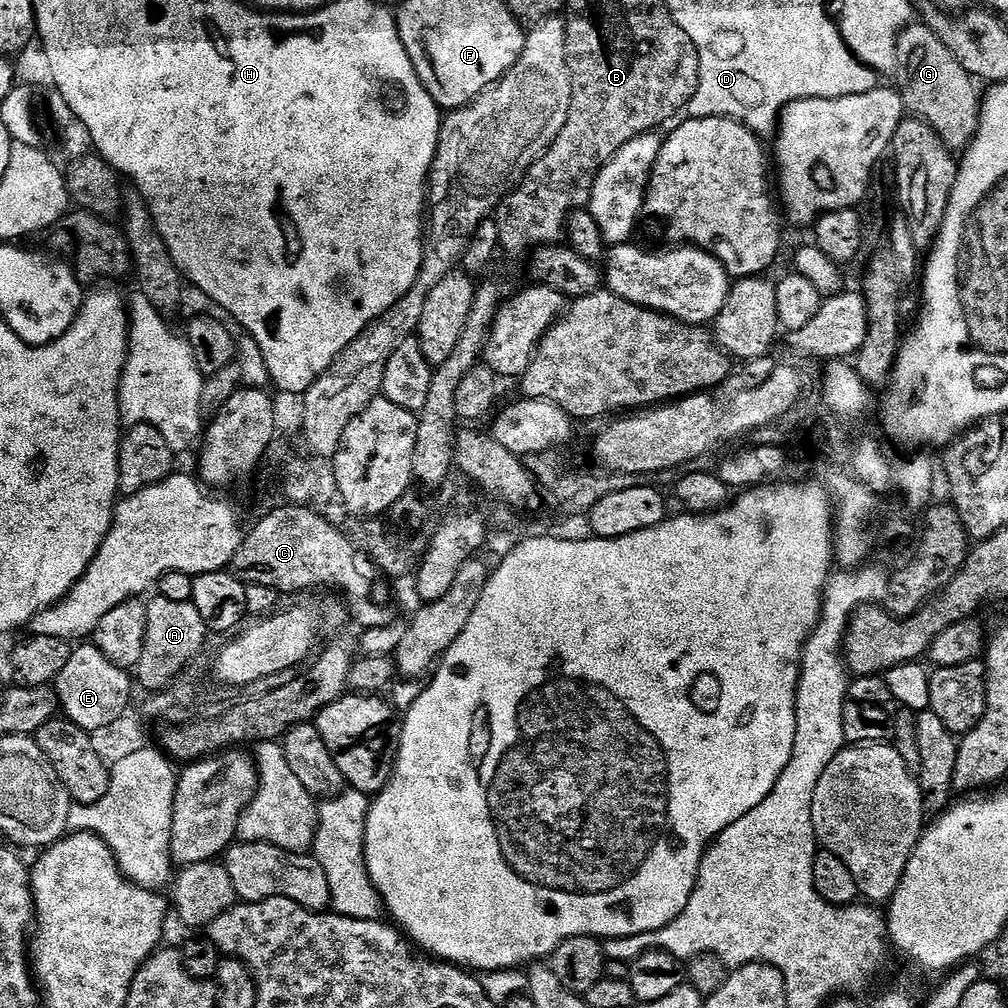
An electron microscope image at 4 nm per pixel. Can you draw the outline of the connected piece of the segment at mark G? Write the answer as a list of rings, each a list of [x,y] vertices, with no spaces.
[[[914,22],[899,35],[894,80],[905,109],[925,120],[949,150],[963,150],[971,144],[980,125],[981,89],[976,89],[977,81],[927,23]]]

